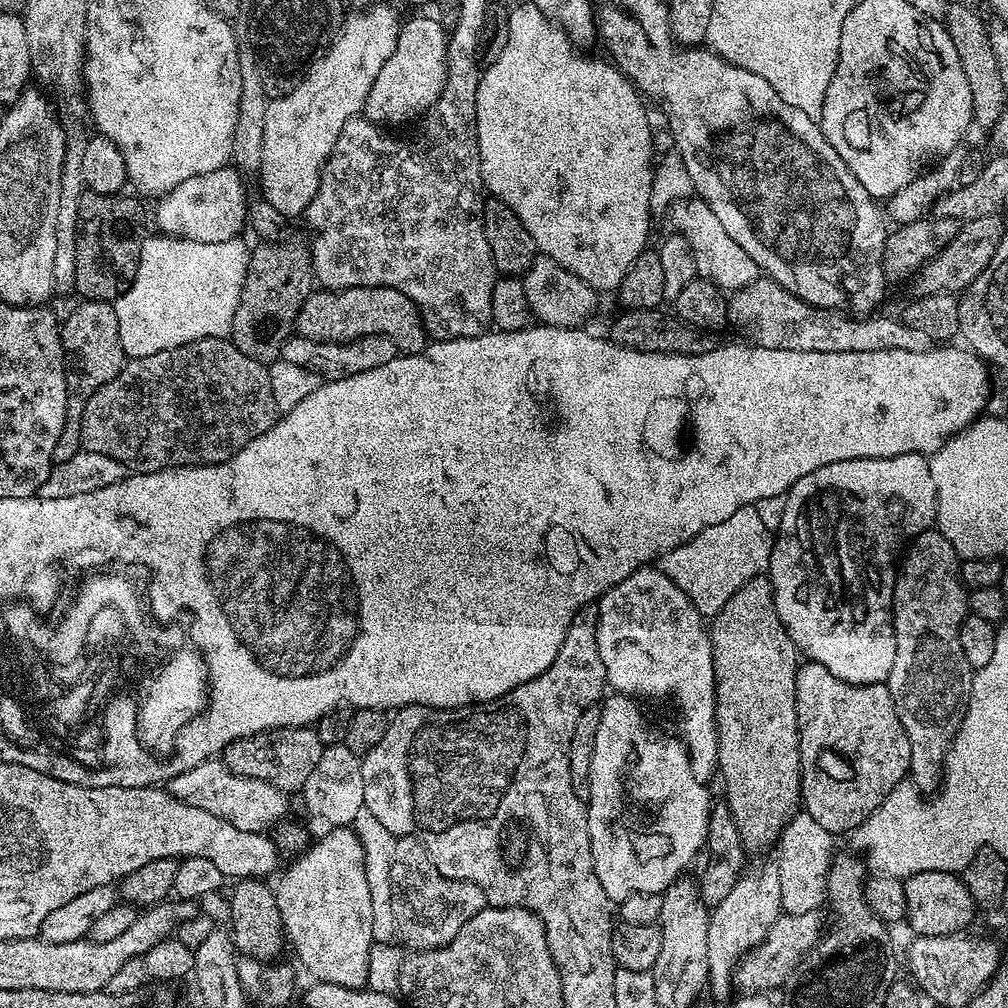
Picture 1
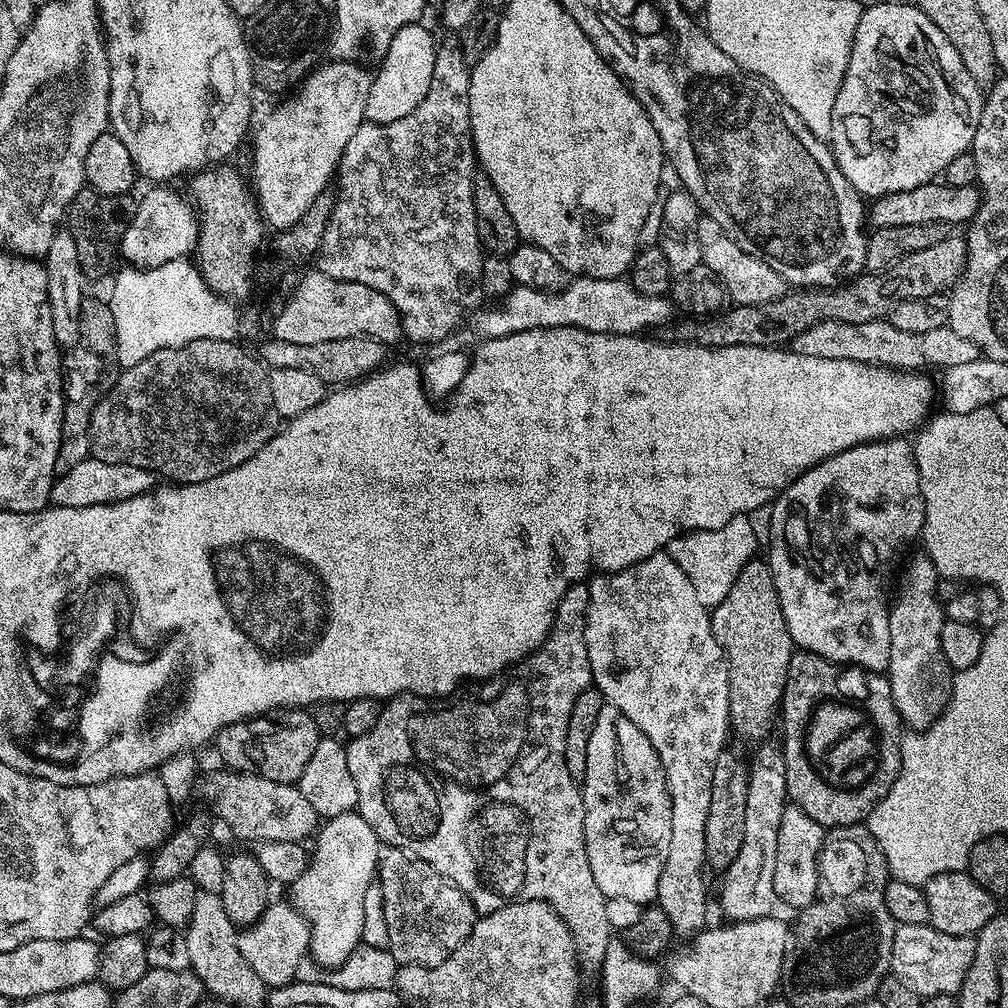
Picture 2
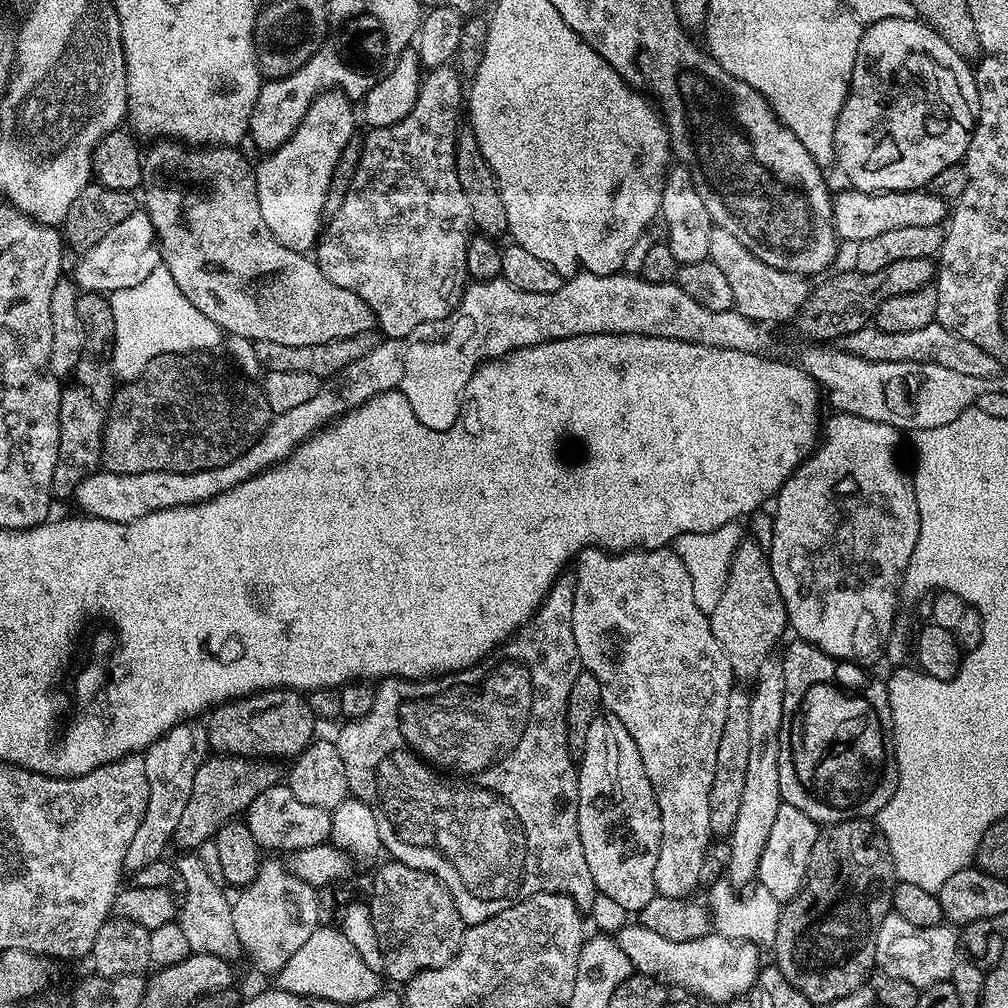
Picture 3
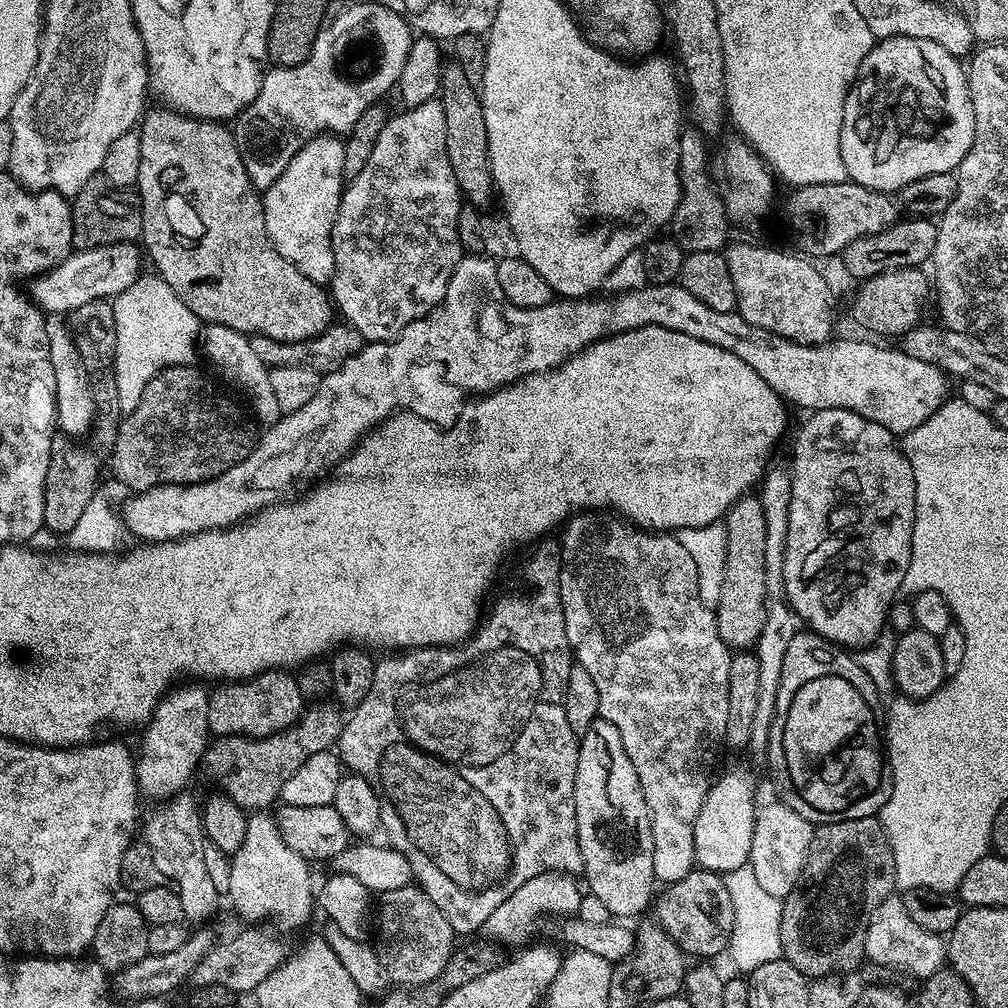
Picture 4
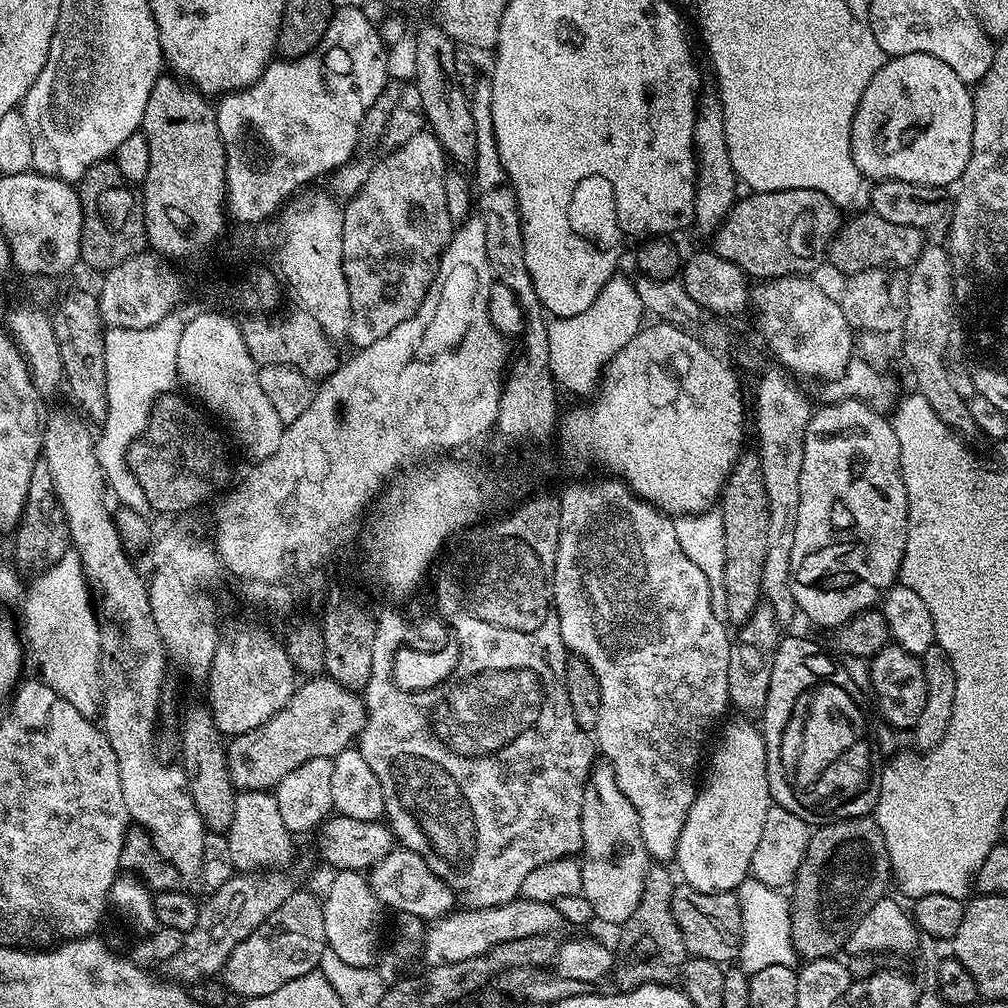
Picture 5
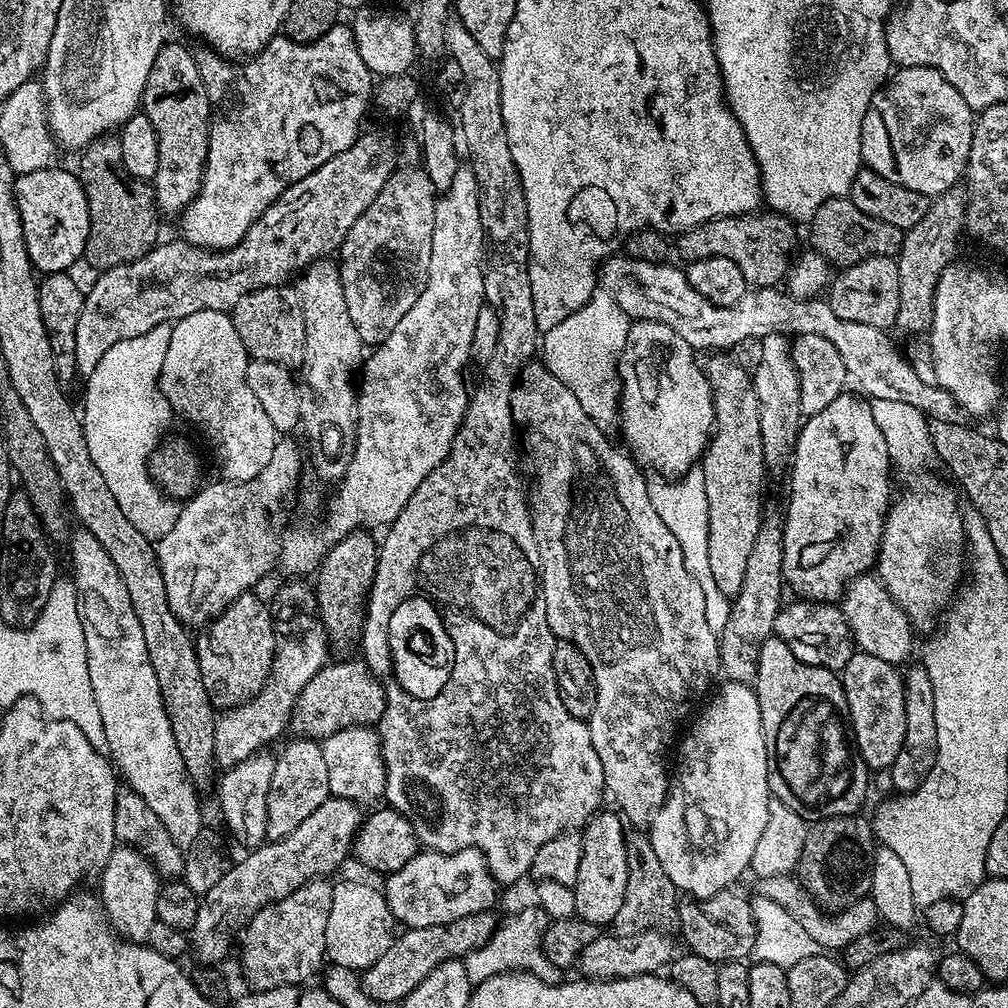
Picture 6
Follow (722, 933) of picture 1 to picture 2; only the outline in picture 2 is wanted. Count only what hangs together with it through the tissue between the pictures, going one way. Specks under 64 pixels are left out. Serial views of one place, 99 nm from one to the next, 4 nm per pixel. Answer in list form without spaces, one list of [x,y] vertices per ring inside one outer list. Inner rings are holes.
[[[772,742],[759,745],[756,757],[751,757],[748,773],[748,793],[746,794],[746,831],[742,833],[742,846],[738,849],[738,858],[722,873],[724,889],[720,892],[718,903],[720,911],[729,921],[761,920],[773,911],[772,904],[777,903],[774,894],[774,861],[778,859],[778,826],[782,823],[782,814],[789,803],[786,774],[784,773],[784,754]]]

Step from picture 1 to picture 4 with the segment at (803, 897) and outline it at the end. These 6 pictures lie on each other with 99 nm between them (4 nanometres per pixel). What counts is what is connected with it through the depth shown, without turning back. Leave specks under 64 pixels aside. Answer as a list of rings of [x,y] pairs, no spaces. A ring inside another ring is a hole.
[[[761,803],[757,807],[748,863],[752,865],[760,885],[770,894],[774,894],[774,898],[783,901],[790,894],[790,890],[794,890],[802,874],[806,854],[810,850],[813,827],[806,818],[802,818],[802,814],[798,814],[798,810],[790,810],[790,806],[785,804]]]

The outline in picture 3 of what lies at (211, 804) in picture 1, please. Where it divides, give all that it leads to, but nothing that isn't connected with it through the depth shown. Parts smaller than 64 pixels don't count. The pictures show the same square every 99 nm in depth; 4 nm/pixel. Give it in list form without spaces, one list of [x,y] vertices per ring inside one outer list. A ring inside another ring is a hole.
[[[281,782],[262,790],[254,802],[250,802],[246,811],[246,823],[250,834],[259,842],[261,849],[272,854],[287,854],[294,850],[306,850],[306,846],[318,846],[329,843],[332,834],[332,814],[327,808],[309,806],[307,802],[298,802],[288,788]]]

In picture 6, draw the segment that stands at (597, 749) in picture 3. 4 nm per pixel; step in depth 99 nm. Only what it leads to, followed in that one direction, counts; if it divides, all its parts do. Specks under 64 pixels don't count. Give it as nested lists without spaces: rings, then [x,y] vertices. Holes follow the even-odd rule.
[[[601,810],[584,825],[582,839],[582,866],[578,868],[576,883],[576,913],[581,920],[601,922],[615,921],[618,910],[622,910],[622,900],[626,898],[628,886],[628,862],[626,860],[626,824],[615,811]]]

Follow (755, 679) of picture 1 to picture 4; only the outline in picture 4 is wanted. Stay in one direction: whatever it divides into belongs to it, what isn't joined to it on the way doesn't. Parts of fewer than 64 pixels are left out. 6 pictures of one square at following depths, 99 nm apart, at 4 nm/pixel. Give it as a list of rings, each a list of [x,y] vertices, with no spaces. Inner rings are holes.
[[[759,495],[743,496],[724,517],[726,530],[726,574],[722,574],[722,594],[715,606],[716,625],[722,642],[732,650],[748,650],[755,645],[762,634],[762,624],[766,622],[768,595],[766,594],[766,514],[762,514]]]

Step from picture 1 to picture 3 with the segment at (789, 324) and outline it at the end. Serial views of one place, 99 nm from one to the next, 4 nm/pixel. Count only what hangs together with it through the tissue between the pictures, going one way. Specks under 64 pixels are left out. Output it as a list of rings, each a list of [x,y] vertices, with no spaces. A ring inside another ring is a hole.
[[[935,322],[922,326],[920,330],[902,330],[891,332],[875,326],[865,326],[854,330],[852,336],[843,337],[842,347],[846,352],[861,356],[876,362],[922,362],[923,364],[937,364],[946,366],[950,370],[958,370],[958,374],[974,374],[985,378],[995,377],[1001,371],[996,359],[982,346],[974,346],[974,342],[966,342],[958,334],[946,330]]]

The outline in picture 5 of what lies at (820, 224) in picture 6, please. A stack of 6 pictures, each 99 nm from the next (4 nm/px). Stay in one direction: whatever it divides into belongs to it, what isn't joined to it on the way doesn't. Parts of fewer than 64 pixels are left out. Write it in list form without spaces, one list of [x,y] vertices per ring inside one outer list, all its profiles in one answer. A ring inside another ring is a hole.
[[[865,210],[852,221],[841,223],[840,229],[828,243],[827,263],[832,263],[843,274],[865,272],[875,268],[894,268],[908,270],[922,254],[926,245],[925,233],[914,226],[898,226],[895,222],[886,222],[886,218],[877,216],[871,210]]]

